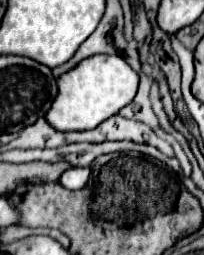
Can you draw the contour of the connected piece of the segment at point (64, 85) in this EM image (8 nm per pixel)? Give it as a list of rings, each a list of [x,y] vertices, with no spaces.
[[[94,55],[58,77],[58,95],[46,121],[58,131],[88,131],[116,115],[138,91],[138,73],[120,55]]]

